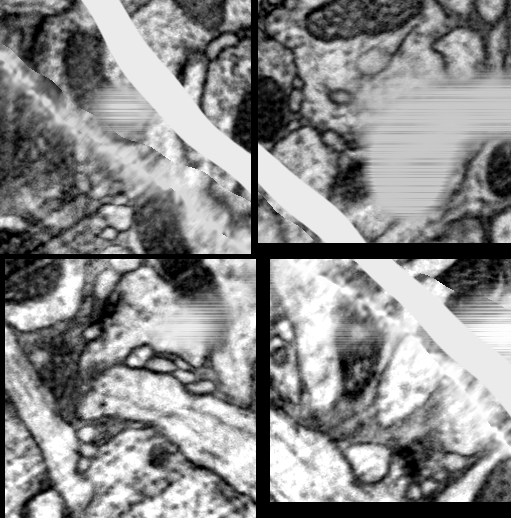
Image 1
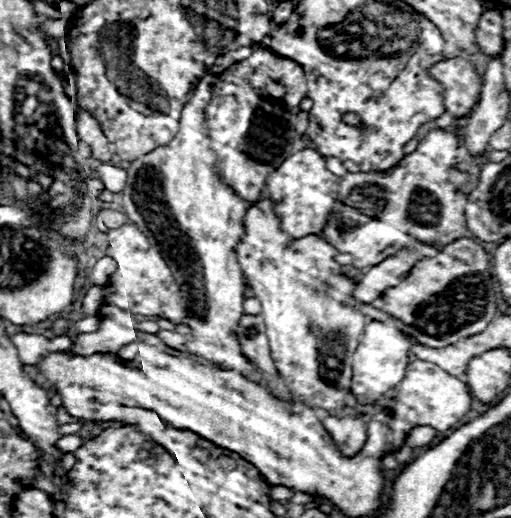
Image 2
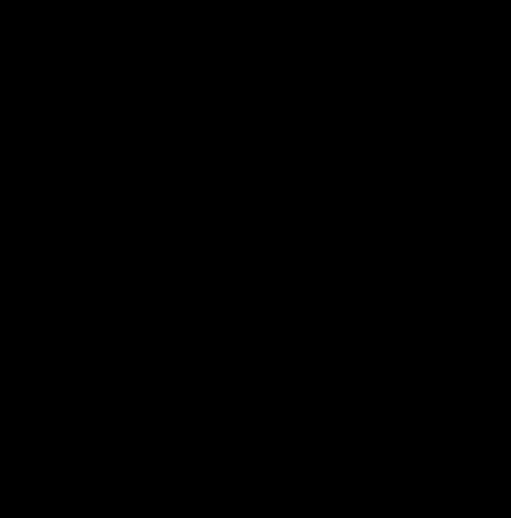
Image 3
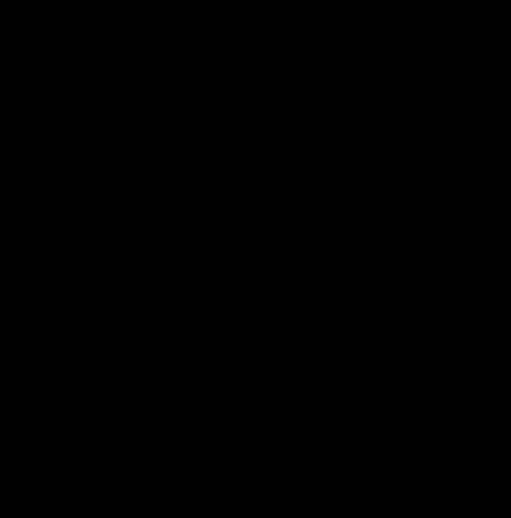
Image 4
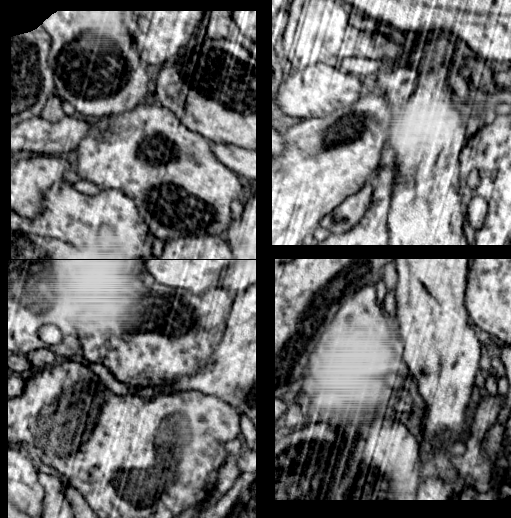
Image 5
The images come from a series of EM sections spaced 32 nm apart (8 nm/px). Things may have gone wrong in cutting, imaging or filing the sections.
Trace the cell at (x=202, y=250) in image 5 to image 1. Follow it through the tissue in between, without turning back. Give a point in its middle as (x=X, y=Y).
(x=307, y=167)

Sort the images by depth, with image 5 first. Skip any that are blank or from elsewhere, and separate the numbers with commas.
5, 2, 1

